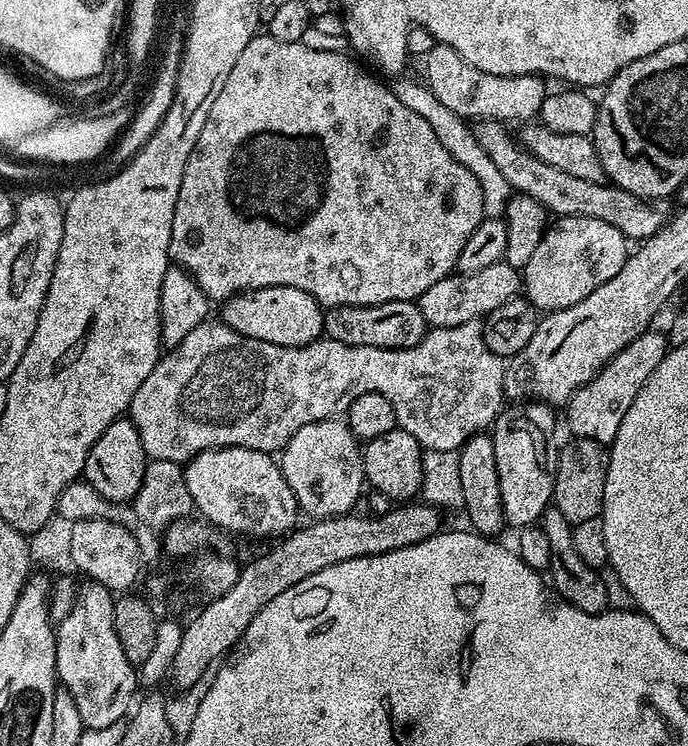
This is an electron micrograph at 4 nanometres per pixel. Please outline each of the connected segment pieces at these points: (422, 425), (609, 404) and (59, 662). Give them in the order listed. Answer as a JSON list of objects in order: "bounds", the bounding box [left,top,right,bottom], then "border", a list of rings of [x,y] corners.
[{"bounds":[126,318,506,466],"border":[[[209,318],[198,326],[194,326],[194,330],[190,330],[190,334],[186,334],[186,338],[182,338],[182,342],[178,342],[176,348],[165,351],[161,355],[154,370],[150,370],[150,378],[146,378],[146,382],[142,382],[142,386],[138,386],[138,394],[134,394],[126,416],[138,430],[138,438],[142,438],[142,446],[149,460],[165,460],[183,466],[200,452],[205,452],[211,448],[249,448],[269,454],[279,453],[288,445],[290,438],[294,438],[294,434],[298,434],[298,430],[302,430],[302,426],[310,426],[310,422],[318,422],[319,420],[343,417],[348,411],[350,402],[354,402],[354,398],[358,398],[358,394],[373,392],[390,398],[390,406],[394,406],[396,411],[397,425],[405,432],[409,432],[419,442],[421,448],[456,452],[470,437],[483,433],[495,425],[496,417],[500,415],[502,405],[506,400],[504,395],[505,367],[506,364],[502,357],[494,354],[494,350],[490,350],[490,346],[486,346],[484,329],[475,320],[462,322],[462,326],[433,328],[425,332],[421,340],[412,348],[346,346],[342,342],[334,342],[327,338],[321,338],[301,348],[295,348],[294,346],[274,346],[274,342],[262,342],[258,338],[246,338],[219,319]]]},{"bounds":[566,330,670,445],"border":[[[649,330],[634,338],[630,346],[623,348],[596,377],[571,396],[566,411],[568,428],[573,437],[611,445],[618,434],[618,426],[622,426],[622,418],[626,418],[626,410],[630,410],[634,398],[638,398],[638,390],[646,386],[646,378],[654,374],[658,362],[662,362],[664,355],[670,351],[667,335],[663,331],[656,331]]]},{"bounds":[55,582,138,729],"border":[[[84,582],[79,585],[76,601],[66,614],[55,625],[56,629],[56,674],[63,691],[74,698],[74,706],[82,718],[85,729],[105,728],[111,724],[120,724],[129,715],[134,704],[132,695],[138,692],[137,669],[122,654],[122,644],[114,630],[114,596],[106,586]]]}]

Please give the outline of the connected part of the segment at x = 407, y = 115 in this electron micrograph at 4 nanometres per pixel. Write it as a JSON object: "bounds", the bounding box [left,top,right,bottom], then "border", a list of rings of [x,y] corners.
{"bounds":[168,34,486,309],"border":[[[257,34],[246,50],[242,50],[238,62],[234,62],[234,70],[230,70],[222,90],[218,90],[206,126],[202,126],[202,134],[198,134],[198,142],[194,142],[194,150],[188,155],[186,174],[182,174],[168,251],[171,263],[185,268],[209,301],[223,302],[235,296],[238,290],[249,288],[294,286],[306,290],[306,294],[325,309],[381,304],[391,300],[416,302],[422,293],[434,286],[434,282],[456,272],[458,254],[462,254],[466,238],[470,238],[470,234],[474,234],[486,219],[478,178],[474,178],[474,174],[470,174],[470,170],[466,170],[466,166],[456,161],[450,150],[438,142],[438,134],[434,134],[430,122],[402,106],[387,83],[375,80],[371,71],[363,72],[351,55],[344,54],[340,50],[310,50],[310,46],[302,43],[278,42],[273,36]]]}

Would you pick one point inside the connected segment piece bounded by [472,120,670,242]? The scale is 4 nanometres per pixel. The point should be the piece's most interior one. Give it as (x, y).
(560, 194)

